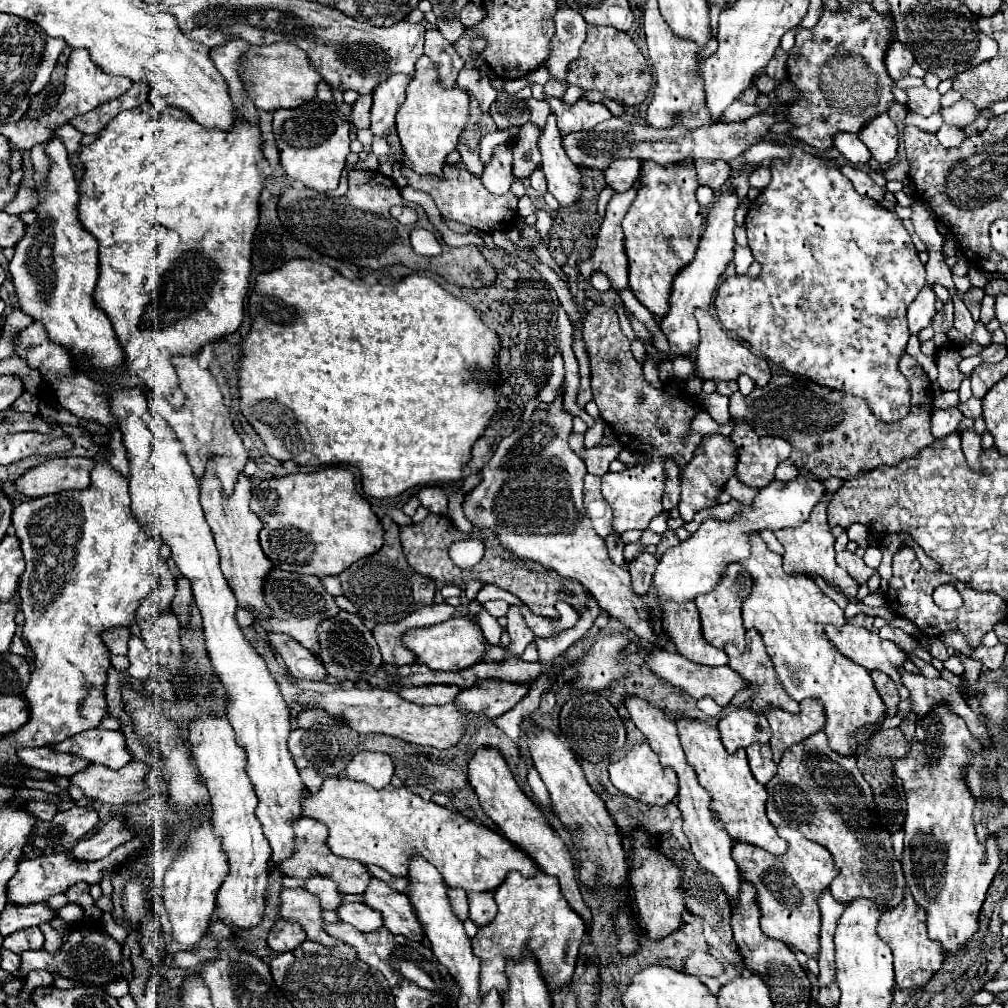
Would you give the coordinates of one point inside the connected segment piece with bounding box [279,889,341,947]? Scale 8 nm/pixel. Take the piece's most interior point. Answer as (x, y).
(299, 905)

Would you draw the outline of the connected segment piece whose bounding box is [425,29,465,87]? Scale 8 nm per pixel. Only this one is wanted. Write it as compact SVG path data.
M429 29L425 33L425 55L429 55L439 65L439 75L443 83L447 87L453 87L465 61L455 53L451 43L445 37L441 37L437 29Z

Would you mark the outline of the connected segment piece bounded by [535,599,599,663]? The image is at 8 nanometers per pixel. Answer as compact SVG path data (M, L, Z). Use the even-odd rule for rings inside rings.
M589 599L589 609L585 611L585 615L579 619L579 623L555 637L547 637L547 639L535 639L537 643L537 651L539 651L539 661L541 663L553 663L561 653L565 653L565 649L569 645L573 645L575 641L583 639L583 635L587 633L587 629L593 625L593 621L599 615L599 605L595 599Z

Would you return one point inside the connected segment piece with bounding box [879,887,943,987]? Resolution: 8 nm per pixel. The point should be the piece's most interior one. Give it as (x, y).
(917, 957)

